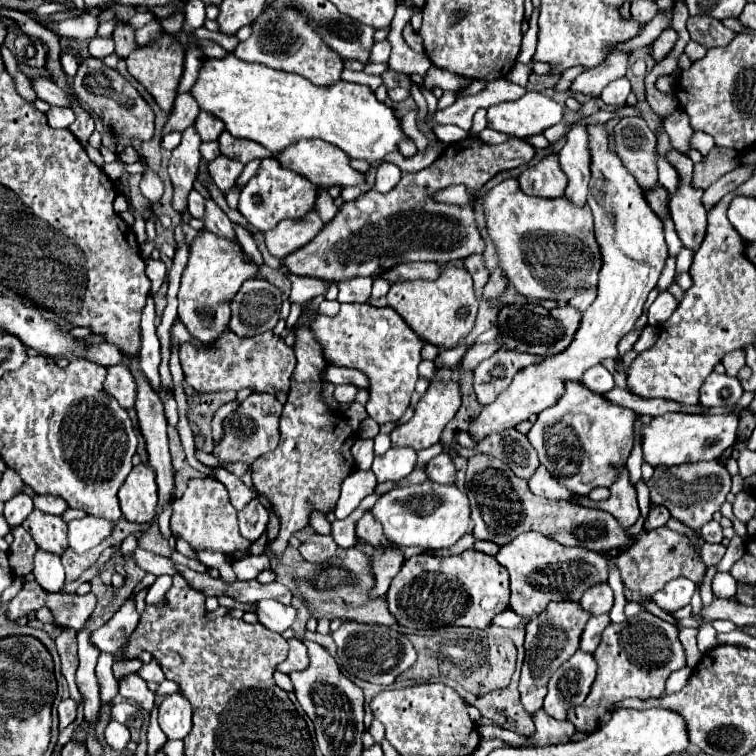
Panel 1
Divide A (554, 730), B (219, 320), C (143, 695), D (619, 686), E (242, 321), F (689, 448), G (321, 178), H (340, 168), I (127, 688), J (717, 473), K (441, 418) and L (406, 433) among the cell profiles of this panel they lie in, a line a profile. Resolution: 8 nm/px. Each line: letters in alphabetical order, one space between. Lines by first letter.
A
B
C I
D
E
F
G H
J
K L

